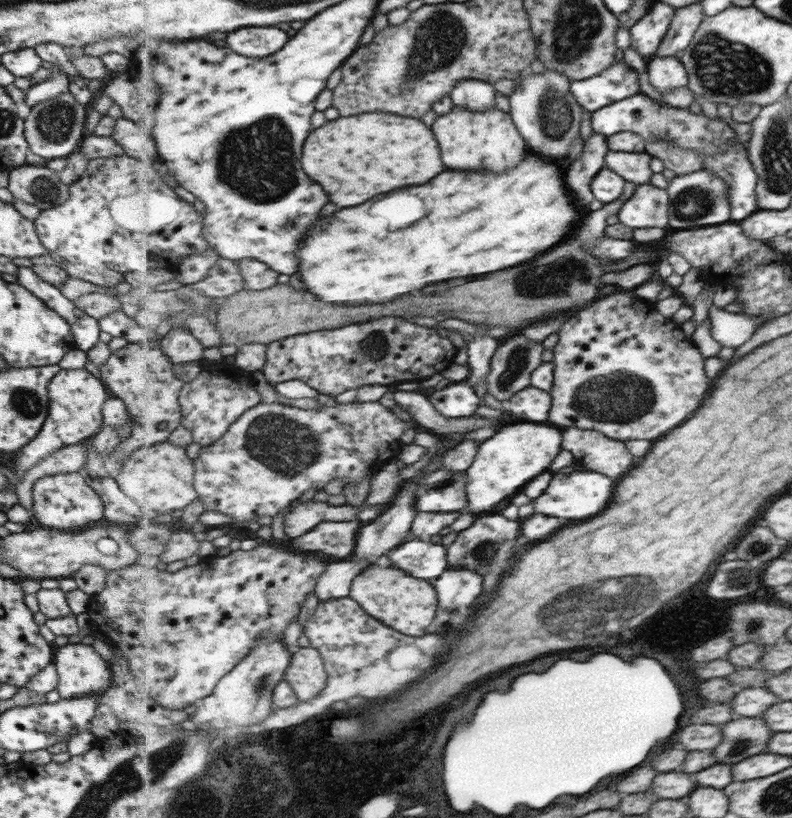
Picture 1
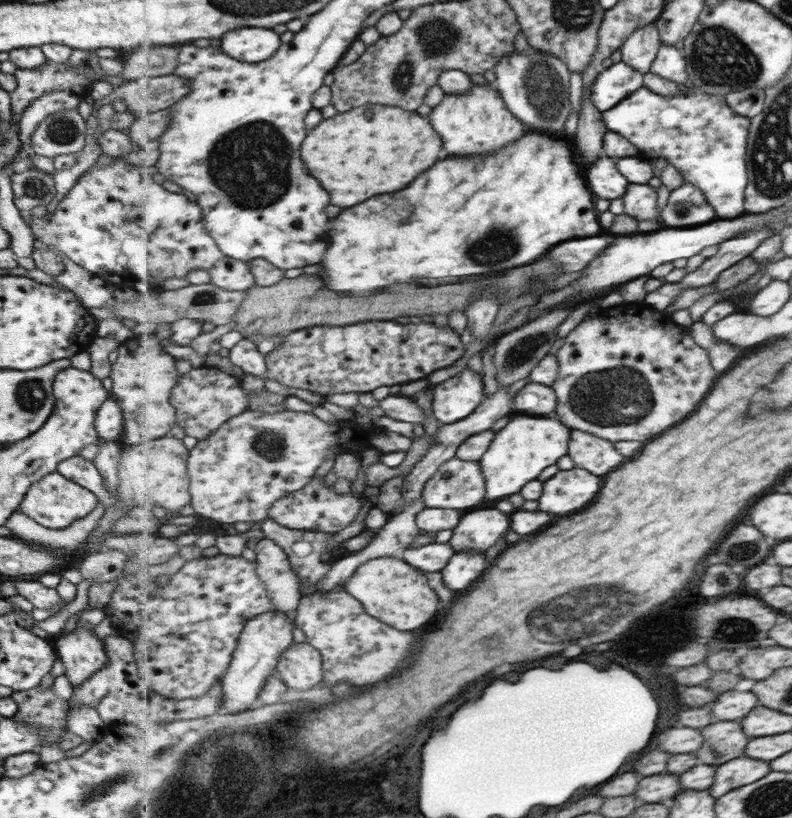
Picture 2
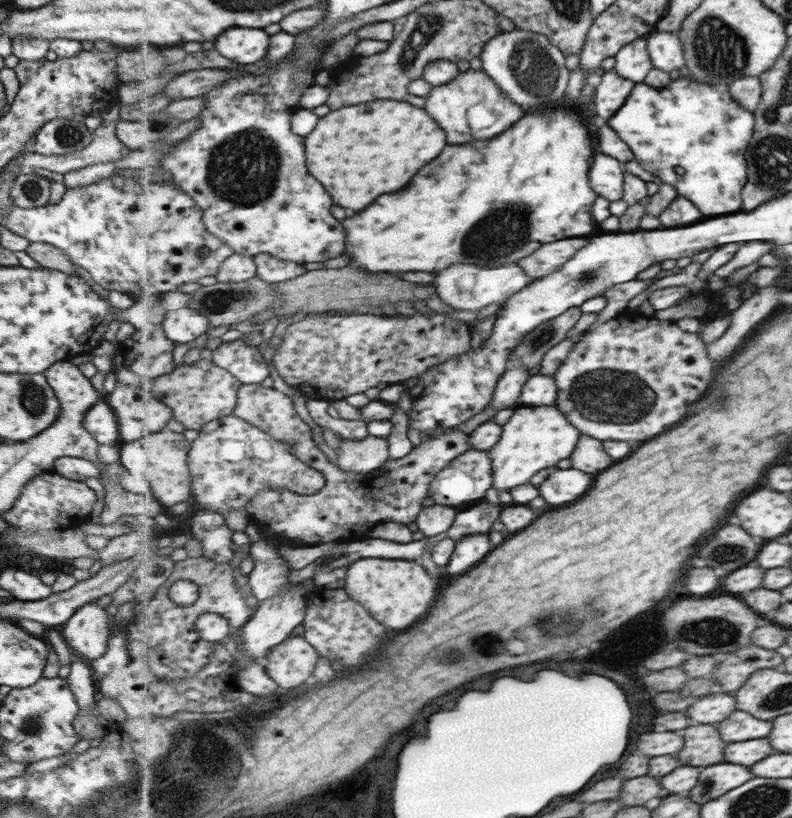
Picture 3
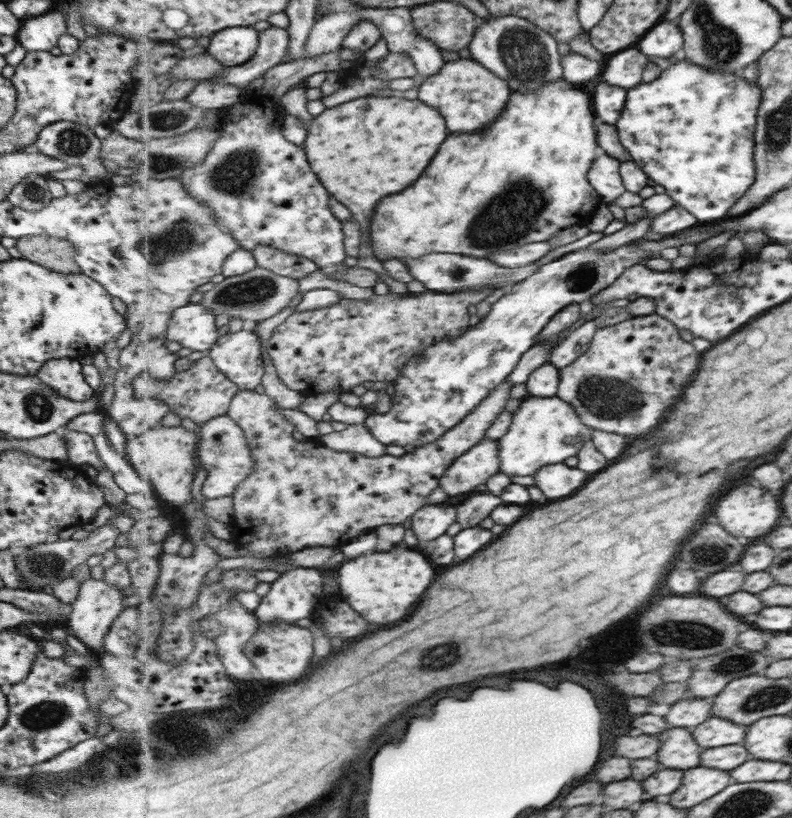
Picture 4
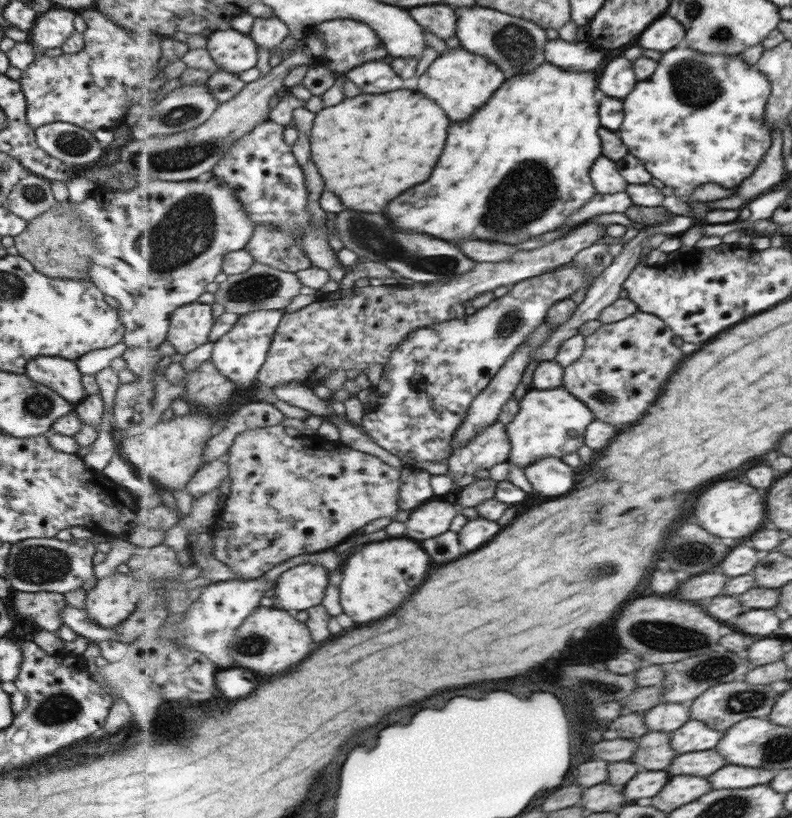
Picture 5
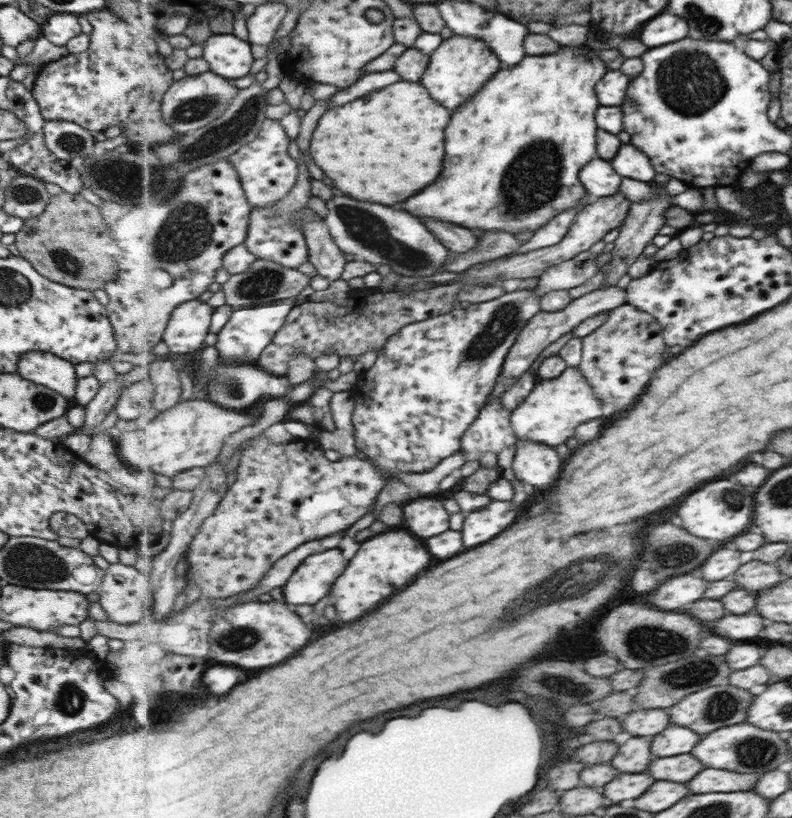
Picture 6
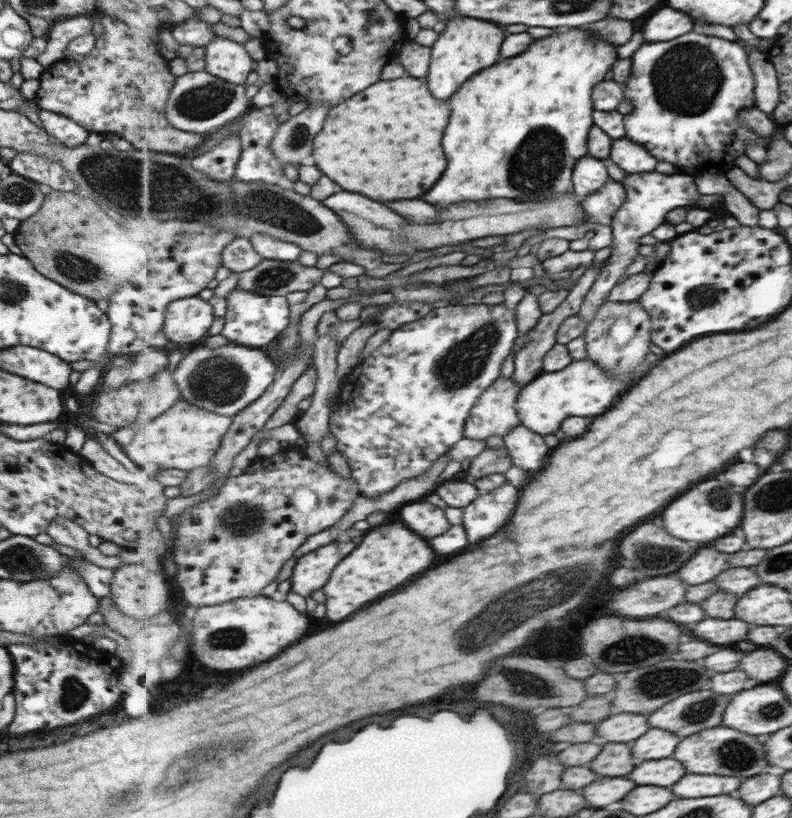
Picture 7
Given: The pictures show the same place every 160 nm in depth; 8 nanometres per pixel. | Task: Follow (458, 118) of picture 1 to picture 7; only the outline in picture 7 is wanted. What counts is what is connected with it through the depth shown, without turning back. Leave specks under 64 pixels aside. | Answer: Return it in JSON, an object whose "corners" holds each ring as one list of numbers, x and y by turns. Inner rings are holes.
{"corners":[[455,20,446,22,444,31,432,46,430,71,427,75,429,88,437,98,451,98,469,79,474,78,482,70,491,68,501,60,501,44,505,40,505,32,501,26,485,20]]}

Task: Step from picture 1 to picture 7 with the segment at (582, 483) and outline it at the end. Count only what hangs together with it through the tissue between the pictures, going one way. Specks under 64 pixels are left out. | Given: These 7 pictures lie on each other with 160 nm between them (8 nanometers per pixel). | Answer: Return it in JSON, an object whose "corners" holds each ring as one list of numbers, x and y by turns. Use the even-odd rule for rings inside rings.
{"corners":[[523,424,507,434,504,443,513,462,531,472,539,472,545,466,545,458,551,454,551,448,545,444,543,436]]}

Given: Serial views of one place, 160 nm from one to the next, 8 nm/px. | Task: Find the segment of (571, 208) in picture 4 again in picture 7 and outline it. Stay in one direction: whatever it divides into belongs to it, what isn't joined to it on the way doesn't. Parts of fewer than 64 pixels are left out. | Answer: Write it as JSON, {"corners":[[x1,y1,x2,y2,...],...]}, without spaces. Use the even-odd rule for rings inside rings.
{"corners":[[578,27,553,34,549,40,535,40,527,52,477,73,451,97,453,118,445,132,449,170,425,200,437,206,496,198,542,201,555,193,573,192,576,162,589,155,589,130,595,126,593,113,597,110,592,97,593,88,607,78,617,56,617,48,611,42,601,38,595,40,593,32]]}

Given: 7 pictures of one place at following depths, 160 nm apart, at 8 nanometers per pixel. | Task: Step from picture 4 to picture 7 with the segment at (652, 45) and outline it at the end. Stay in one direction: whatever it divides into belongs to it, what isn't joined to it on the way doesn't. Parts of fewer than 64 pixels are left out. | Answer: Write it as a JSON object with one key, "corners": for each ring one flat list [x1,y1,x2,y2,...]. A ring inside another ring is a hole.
{"corners":[[663,8,647,22,643,36,649,43,659,42,659,40,673,40,696,29,698,25,689,13]]}

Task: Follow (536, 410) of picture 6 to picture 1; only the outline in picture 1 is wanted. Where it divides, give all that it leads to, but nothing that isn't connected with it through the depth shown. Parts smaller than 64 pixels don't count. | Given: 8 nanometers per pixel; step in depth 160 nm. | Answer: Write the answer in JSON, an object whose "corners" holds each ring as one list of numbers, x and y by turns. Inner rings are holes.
{"corners":[[537,422,505,425,501,432,498,430,491,438,481,443,475,462,466,470,469,504,463,513,491,512,491,508,501,506,507,500,507,496,511,498,517,492,521,492,527,482,549,470,549,466,561,452,561,442,561,428]]}

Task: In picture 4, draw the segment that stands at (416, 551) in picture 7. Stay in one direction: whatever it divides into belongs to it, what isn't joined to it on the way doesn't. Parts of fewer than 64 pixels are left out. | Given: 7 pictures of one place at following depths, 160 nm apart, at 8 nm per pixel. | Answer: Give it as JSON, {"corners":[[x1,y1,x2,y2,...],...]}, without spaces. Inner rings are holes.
{"corners":[[391,550,377,552,373,556,361,556,341,566,339,570,341,590,347,596,347,602,369,622,391,624,399,622,413,612,421,596,435,580,435,570,427,558,413,550]]}

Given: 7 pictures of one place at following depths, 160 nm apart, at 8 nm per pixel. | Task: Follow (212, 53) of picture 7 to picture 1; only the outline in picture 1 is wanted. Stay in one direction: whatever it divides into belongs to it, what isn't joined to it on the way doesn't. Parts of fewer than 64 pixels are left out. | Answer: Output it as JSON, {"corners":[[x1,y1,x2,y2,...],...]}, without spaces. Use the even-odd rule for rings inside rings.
{"corners":[[257,28,257,30,237,30,227,36,227,44,237,54,249,58,265,58,279,52,289,42,287,32,279,28]]}

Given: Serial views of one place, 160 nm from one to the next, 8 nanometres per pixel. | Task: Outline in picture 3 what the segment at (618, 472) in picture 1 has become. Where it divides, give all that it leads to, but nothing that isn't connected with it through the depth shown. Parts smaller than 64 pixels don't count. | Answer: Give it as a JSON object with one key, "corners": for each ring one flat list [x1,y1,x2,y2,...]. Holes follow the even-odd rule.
{"corners":[[581,436,581,446,577,446,577,454,573,454,573,466,583,468,585,472,597,474,613,466,615,460,605,452,603,442,591,436]]}

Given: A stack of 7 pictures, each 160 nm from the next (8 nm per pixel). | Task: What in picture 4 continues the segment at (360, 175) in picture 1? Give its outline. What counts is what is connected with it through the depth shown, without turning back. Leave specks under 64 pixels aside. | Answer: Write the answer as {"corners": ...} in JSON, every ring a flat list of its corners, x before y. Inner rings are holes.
{"corners":[[359,98,347,102,345,106,327,108,323,114,314,117,307,146,309,162,317,170,325,188,341,200,351,212,355,222,360,225,358,256,356,267,373,270,374,275,383,281,389,293,409,293,404,282,399,282,386,274,382,260,377,260,371,248,367,228,371,226,377,204,391,194,409,188,427,170,433,154,439,152,441,144,449,136,447,122,439,110,427,106,417,98]]}

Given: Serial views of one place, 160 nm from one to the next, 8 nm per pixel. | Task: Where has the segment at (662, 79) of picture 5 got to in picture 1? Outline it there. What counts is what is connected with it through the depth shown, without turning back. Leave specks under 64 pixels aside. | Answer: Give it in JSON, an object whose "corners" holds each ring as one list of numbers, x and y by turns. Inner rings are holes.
{"corners":[[644,93,613,103,604,109,592,113,593,130,604,134,607,138,619,132,634,132,640,134,646,141,654,138,666,138,677,146,689,150,699,150,704,154,704,170,715,171,717,177,726,180,729,185,729,200,731,200,731,218,745,220,759,211,755,188,759,182,756,167,750,158,747,143,741,142,723,118,709,118,707,114,694,114,689,109,672,107,669,103,653,100]]}

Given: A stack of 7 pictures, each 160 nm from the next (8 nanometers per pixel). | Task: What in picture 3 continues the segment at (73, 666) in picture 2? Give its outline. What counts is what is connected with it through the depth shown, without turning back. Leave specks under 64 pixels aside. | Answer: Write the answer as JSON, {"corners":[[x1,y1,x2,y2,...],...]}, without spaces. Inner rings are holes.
{"corners":[[95,601,77,608,61,628,67,648,87,662,99,658,110,635,111,615,112,610,99,607]]}

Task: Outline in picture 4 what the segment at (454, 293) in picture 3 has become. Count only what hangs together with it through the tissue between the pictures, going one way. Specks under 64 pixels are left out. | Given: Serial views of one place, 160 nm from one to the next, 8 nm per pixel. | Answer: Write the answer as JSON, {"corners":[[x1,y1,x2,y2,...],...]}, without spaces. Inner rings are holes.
{"corners":[[590,231,582,238,555,247,551,252,547,252,541,260,537,260,537,262,533,262,529,266,519,266,519,268,507,268,505,266,499,266,496,262,489,259,463,256,463,254,427,254,425,258,405,260,405,264,409,266,410,273,414,276,414,279,422,282,429,291,456,293,457,291,484,289,487,287,493,287,495,290,497,288,508,288,509,286,520,283,522,280,529,278,541,265,558,259,572,251,585,249,595,241,603,238,603,236,604,234,602,232]]}

